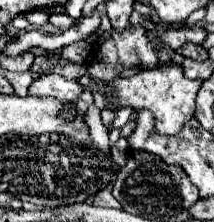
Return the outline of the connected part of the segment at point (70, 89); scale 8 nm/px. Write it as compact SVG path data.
M59 74L41 76L29 86L31 96L51 96L51 98L57 98L61 104L77 102L81 92L83 92L83 88L77 80L65 80Z

